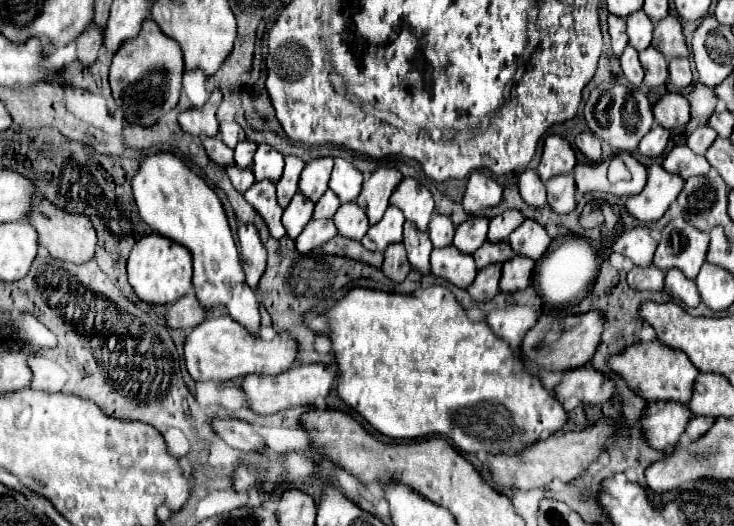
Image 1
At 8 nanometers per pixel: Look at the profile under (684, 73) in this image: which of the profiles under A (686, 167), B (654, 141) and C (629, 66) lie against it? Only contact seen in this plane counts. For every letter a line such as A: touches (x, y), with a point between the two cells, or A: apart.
A: apart
B: apart
C: apart

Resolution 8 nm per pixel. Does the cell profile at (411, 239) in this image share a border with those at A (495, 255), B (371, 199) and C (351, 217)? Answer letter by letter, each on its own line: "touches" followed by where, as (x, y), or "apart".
A: apart
B: apart
C: apart

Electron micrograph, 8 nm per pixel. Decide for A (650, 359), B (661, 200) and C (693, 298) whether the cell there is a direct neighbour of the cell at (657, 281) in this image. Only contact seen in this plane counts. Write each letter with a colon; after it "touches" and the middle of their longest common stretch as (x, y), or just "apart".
A: apart
B: apart
C: touches (664, 280)

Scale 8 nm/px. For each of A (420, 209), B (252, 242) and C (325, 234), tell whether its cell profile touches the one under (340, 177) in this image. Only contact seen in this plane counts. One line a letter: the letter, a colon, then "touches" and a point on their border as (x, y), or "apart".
A: apart
B: apart
C: apart

